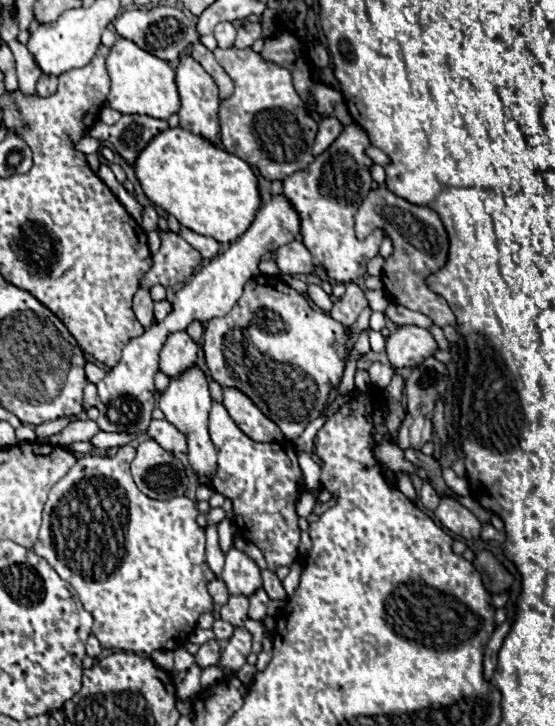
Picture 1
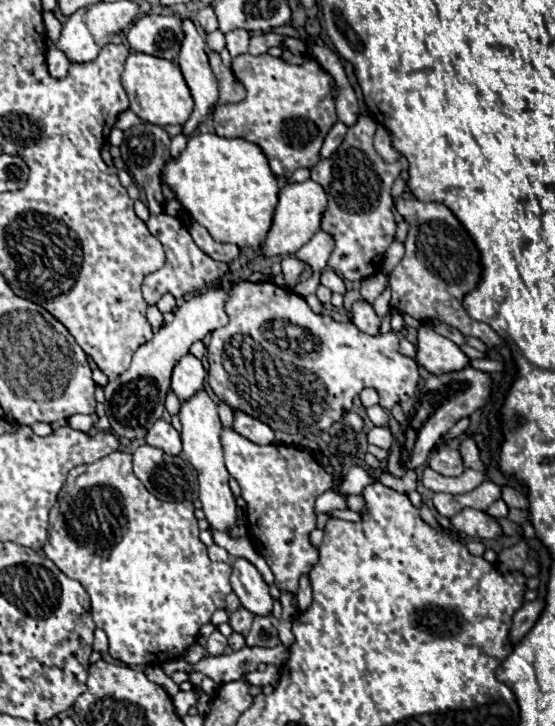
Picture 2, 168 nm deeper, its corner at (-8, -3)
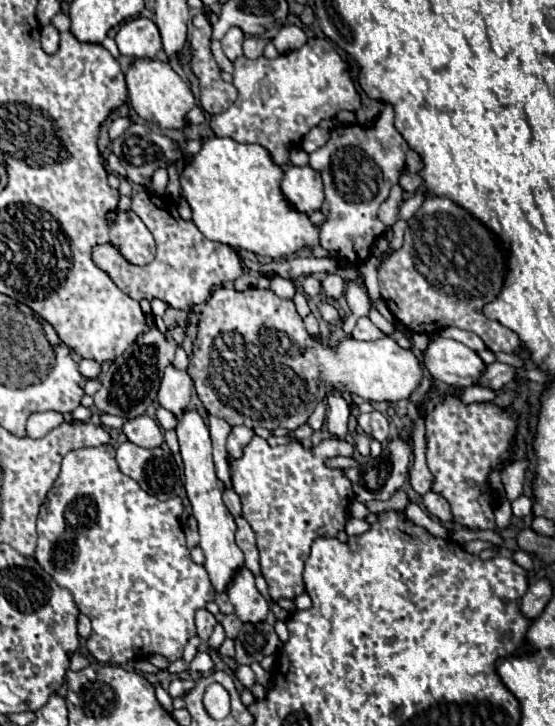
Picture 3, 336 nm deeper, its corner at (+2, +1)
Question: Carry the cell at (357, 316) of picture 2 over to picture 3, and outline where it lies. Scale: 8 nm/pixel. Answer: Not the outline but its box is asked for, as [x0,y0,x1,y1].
[352,316,384,340]

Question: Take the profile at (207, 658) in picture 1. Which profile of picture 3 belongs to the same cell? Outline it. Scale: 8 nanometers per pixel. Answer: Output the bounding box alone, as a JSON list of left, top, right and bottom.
[196,608,216,642]

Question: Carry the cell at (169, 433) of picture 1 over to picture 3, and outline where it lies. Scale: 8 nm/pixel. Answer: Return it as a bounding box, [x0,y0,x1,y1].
[122,416,164,448]

